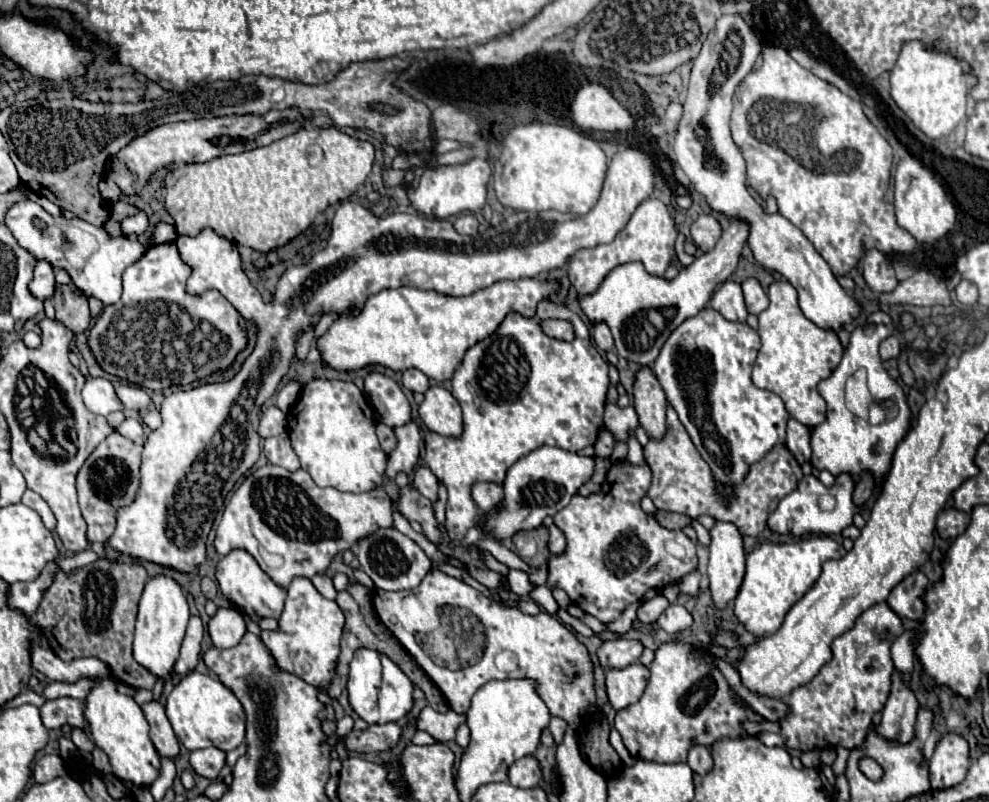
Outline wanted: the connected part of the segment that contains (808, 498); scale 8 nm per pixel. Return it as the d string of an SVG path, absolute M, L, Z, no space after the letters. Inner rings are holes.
M841 474L837 476L835 484L831 488L825 488L815 476L805 476L803 482L797 486L795 492L787 494L779 506L775 508L775 512L769 516L767 520L767 526L777 532L777 534L793 534L793 536L803 536L803 534L825 534L825 536L831 536L831 534L841 534L843 528L851 526L853 524L853 514L855 512L861 512L865 514L865 508L857 508L853 504L853 488L855 488L855 482L849 474ZM821 492L829 492L835 496L837 504L831 512L825 512L817 506L817 498L821 496Z

